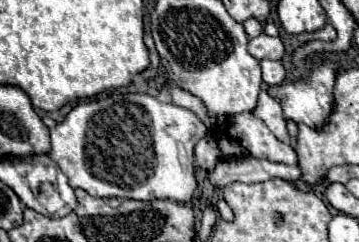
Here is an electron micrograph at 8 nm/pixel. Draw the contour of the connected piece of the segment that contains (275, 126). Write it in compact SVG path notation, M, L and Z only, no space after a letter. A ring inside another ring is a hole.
M268 90L260 92L258 106L252 110L252 114L258 116L278 140L282 140L284 144L290 144L290 134L286 128L286 120L282 116L282 102L278 98L270 96Z

